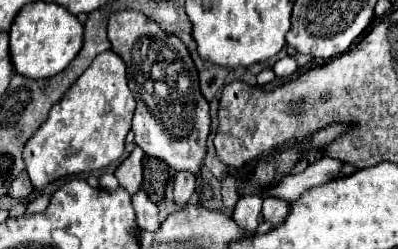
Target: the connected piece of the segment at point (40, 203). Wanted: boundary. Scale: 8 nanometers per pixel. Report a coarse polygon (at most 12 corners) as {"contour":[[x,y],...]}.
{"contour":[[40,195],[28,205],[26,212],[45,211],[51,195]]}

